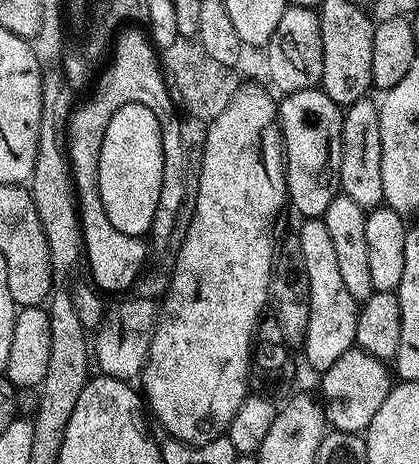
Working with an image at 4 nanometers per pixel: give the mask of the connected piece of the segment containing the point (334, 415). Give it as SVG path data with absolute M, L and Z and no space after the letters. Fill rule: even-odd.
M354 348L343 352L329 370L320 375L323 409L328 425L333 430L342 430L352 434L361 434L369 429L371 420L375 420L375 412L387 400L395 382L382 359L371 356L365 350ZM389 374L390 378L389 379Z

